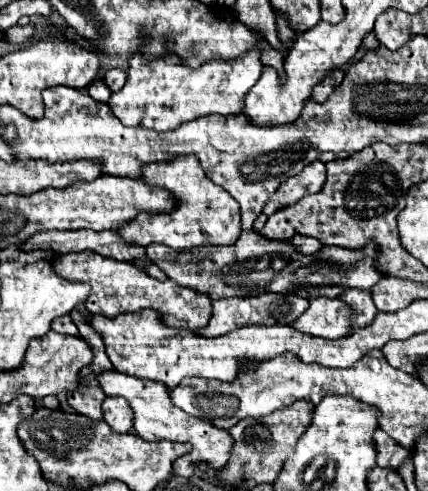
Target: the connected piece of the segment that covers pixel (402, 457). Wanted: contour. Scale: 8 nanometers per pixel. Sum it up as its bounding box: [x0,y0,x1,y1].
[374,431,412,473]

